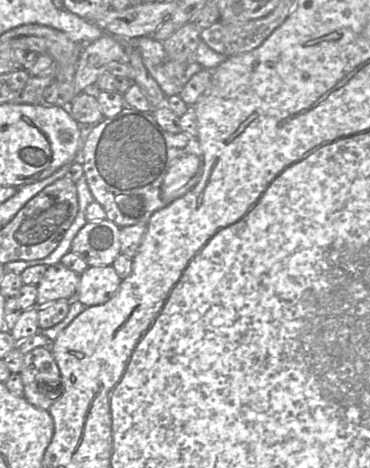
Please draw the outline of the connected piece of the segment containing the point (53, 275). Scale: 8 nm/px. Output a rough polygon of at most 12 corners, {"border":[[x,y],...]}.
{"border":[[60,262],[37,285],[37,305],[72,300],[80,274]]}

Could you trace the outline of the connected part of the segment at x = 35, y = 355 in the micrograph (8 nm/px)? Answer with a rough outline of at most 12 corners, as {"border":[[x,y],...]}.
{"border":[[50,345],[24,354],[22,396],[48,410],[62,393]]}

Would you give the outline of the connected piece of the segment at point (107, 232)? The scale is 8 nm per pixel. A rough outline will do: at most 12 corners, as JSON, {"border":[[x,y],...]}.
{"border":[[87,222],[70,252],[90,266],[108,266],[121,255],[121,227]]}

